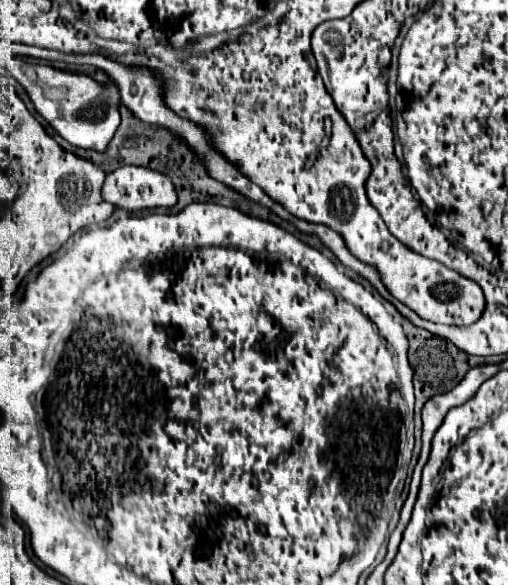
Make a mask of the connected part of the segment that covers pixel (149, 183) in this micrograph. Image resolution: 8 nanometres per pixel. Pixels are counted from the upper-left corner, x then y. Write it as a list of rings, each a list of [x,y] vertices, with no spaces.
[[[120,167],[110,173],[102,187],[104,201],[128,209],[154,209],[154,207],[174,207],[178,195],[174,193],[174,183],[164,173],[154,173],[142,167]]]

